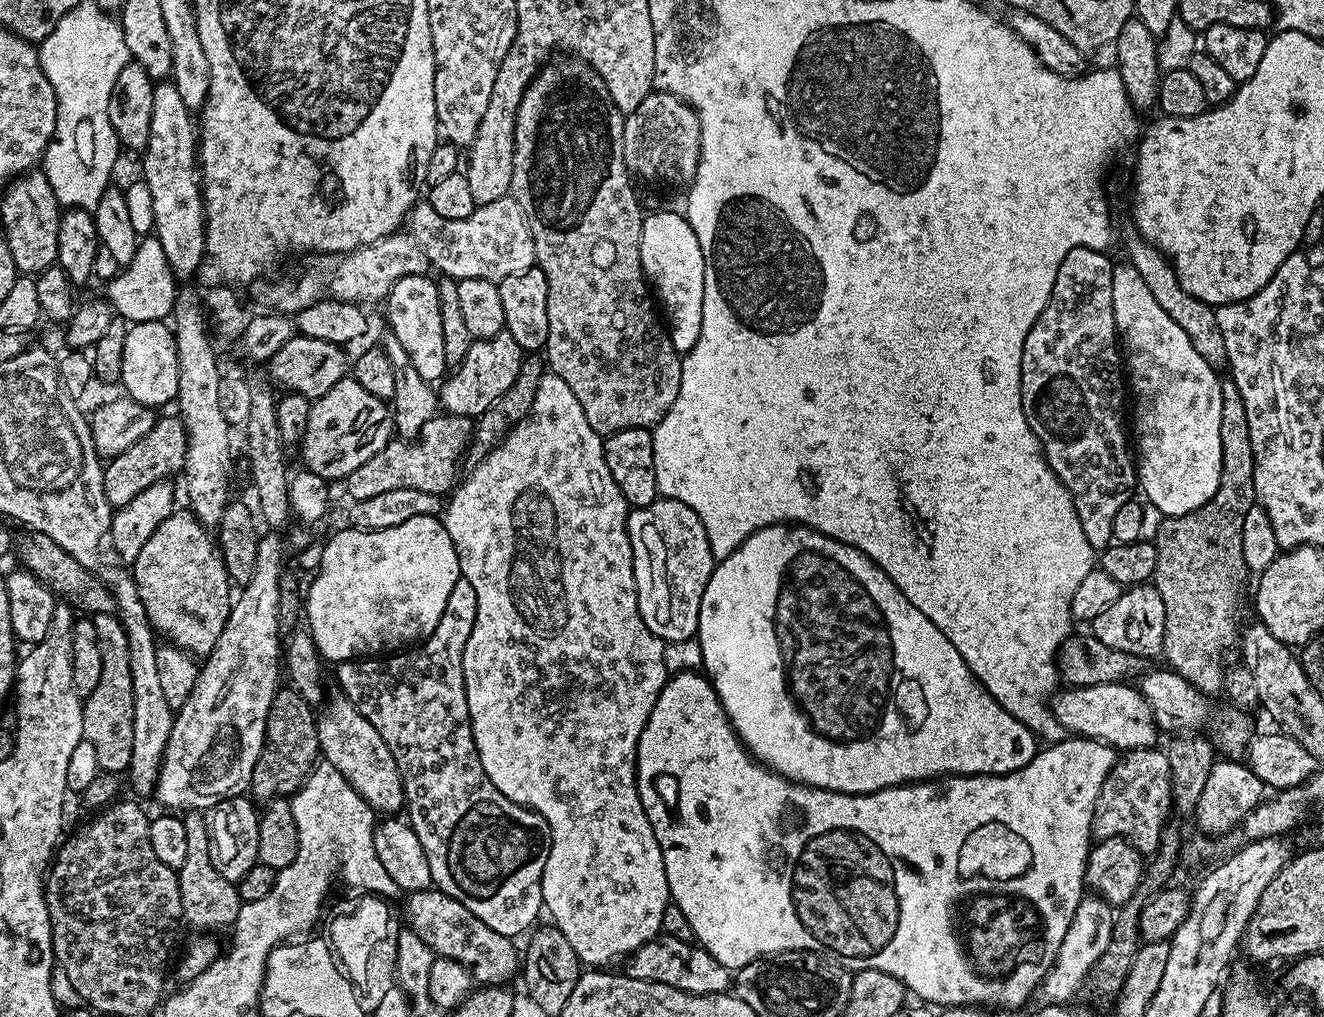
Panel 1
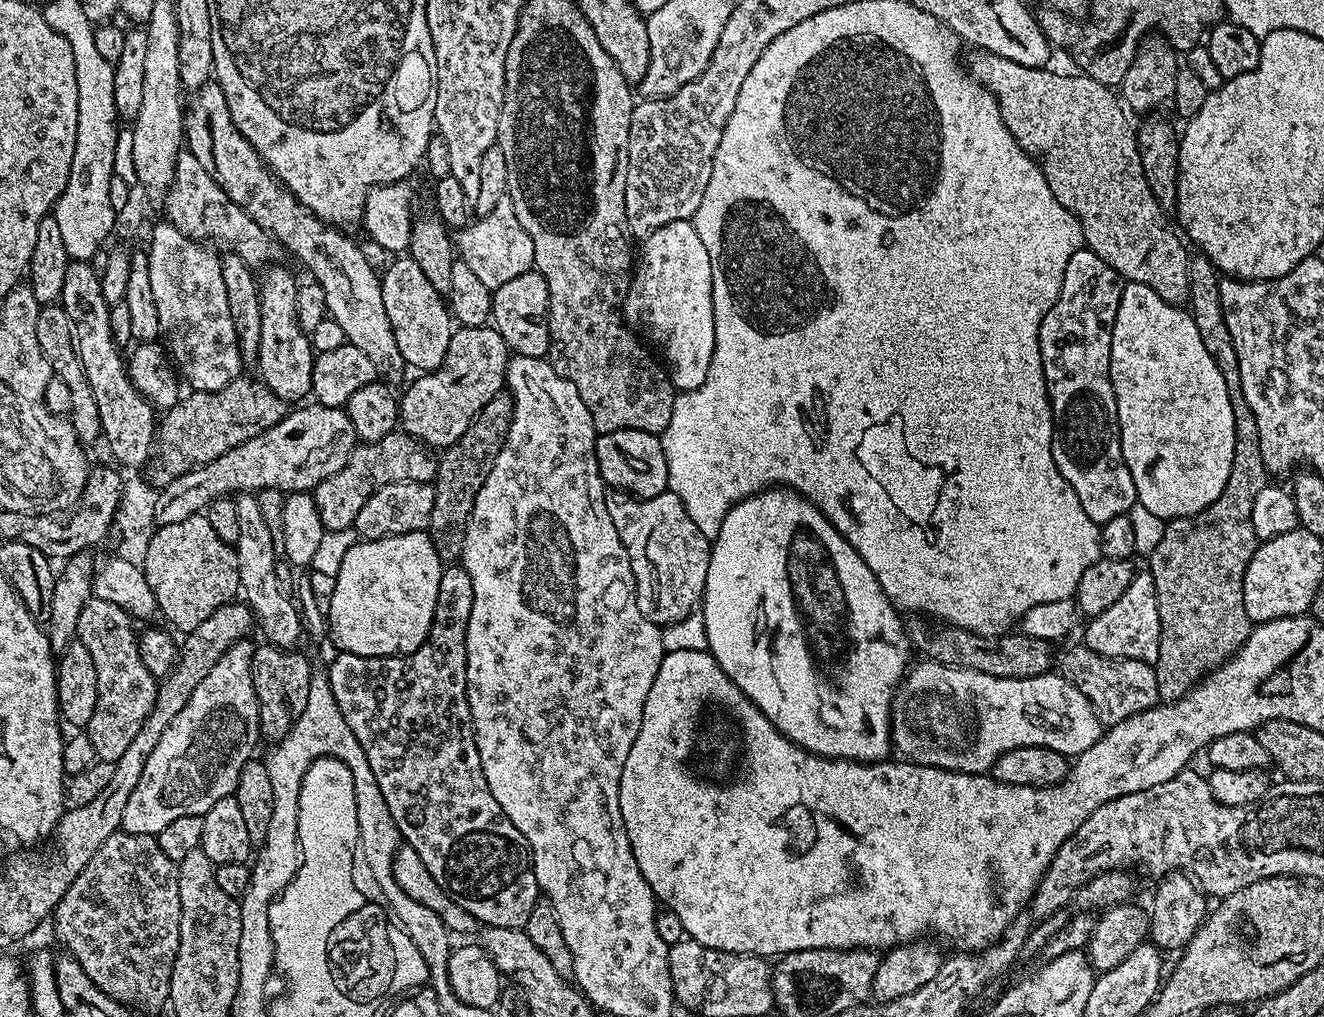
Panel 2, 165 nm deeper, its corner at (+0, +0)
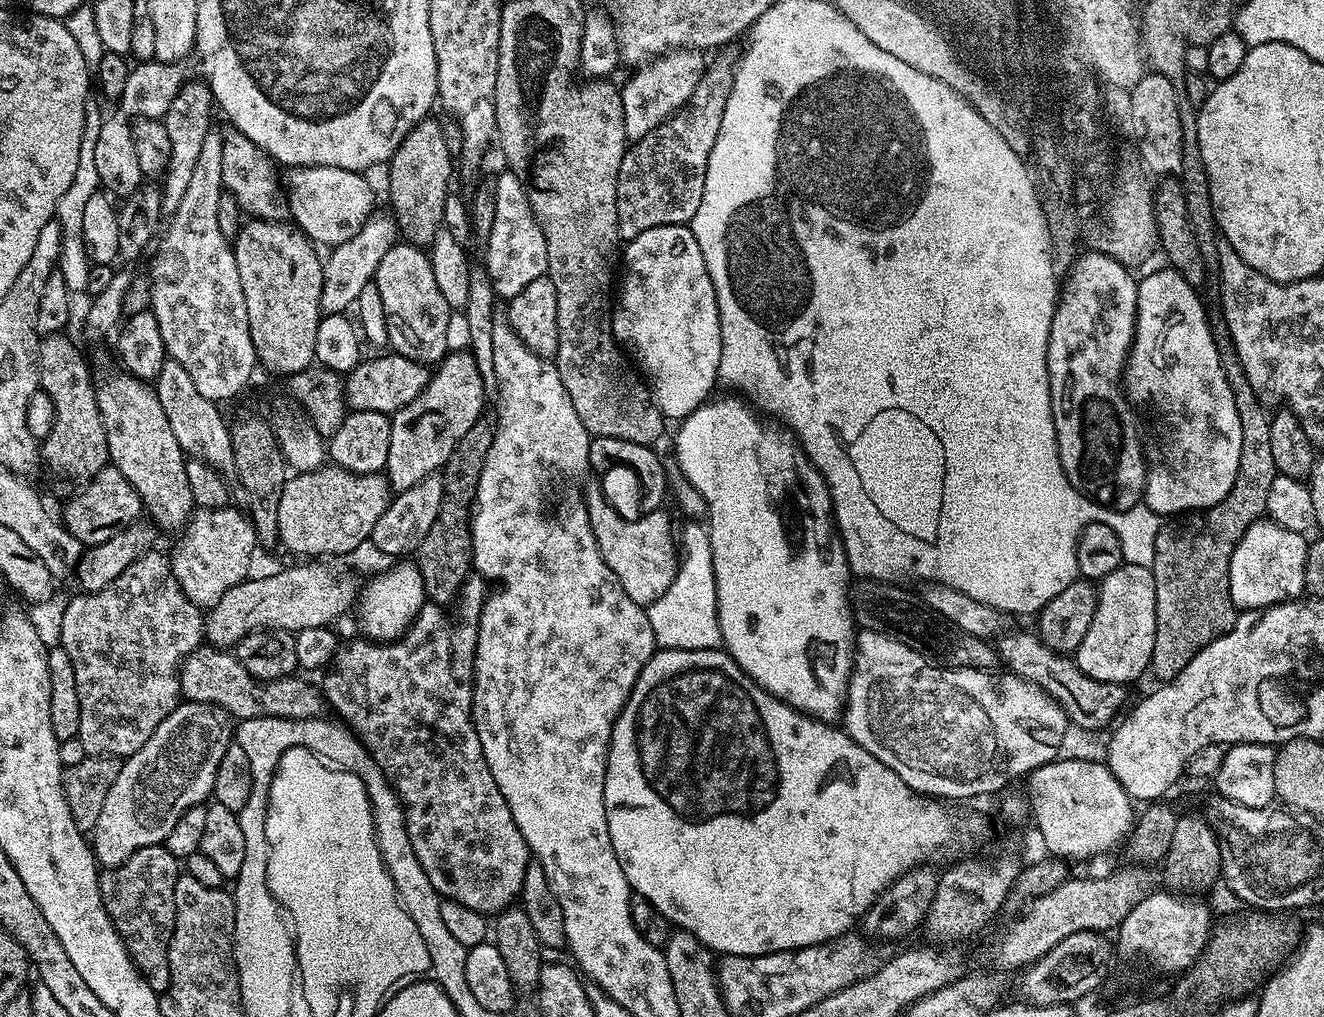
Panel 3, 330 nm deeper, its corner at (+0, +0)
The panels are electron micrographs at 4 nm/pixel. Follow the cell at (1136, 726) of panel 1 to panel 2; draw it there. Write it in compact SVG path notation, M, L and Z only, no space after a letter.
M927 658L919 662L909 667L892 697L892 743L911 763L978 776L991 773L997 758L1015 748L1049 748L1075 758L1101 738L1100 719L1086 694L1055 671L1034 678L998 678L978 670L947 668Z

